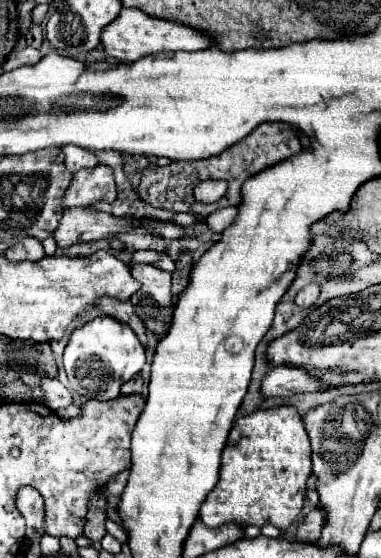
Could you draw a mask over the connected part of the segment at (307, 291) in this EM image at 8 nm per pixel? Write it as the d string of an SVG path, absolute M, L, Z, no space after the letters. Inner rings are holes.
M306 284L298 294L296 294L296 304L300 308L314 308L316 306L316 300L318 300L318 294L320 294L320 286L318 284Z

